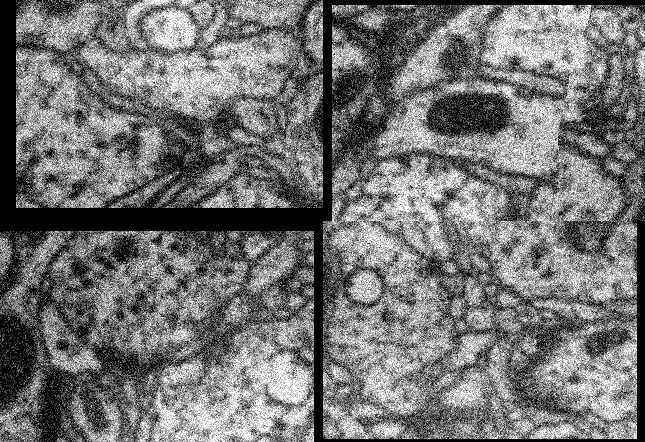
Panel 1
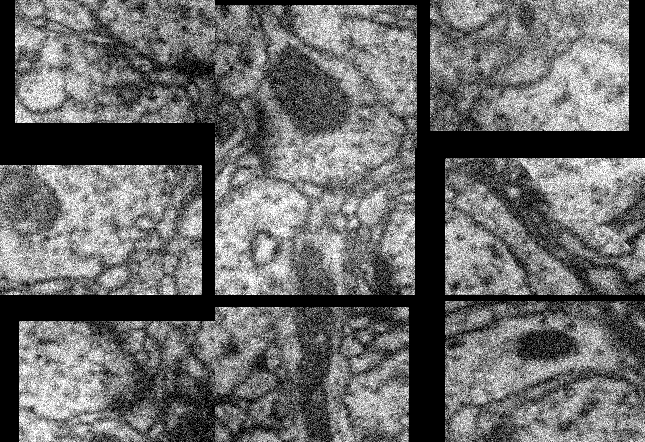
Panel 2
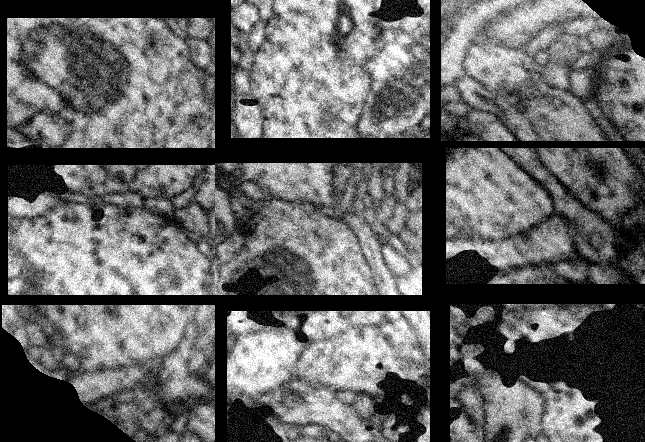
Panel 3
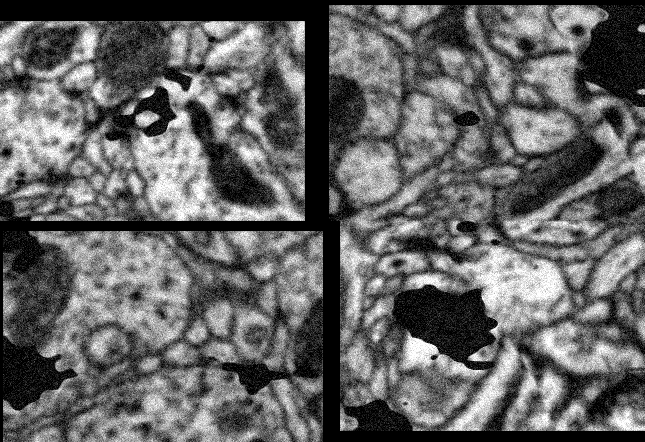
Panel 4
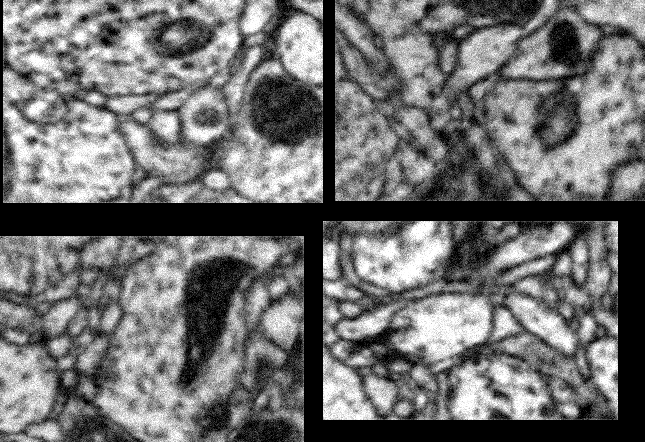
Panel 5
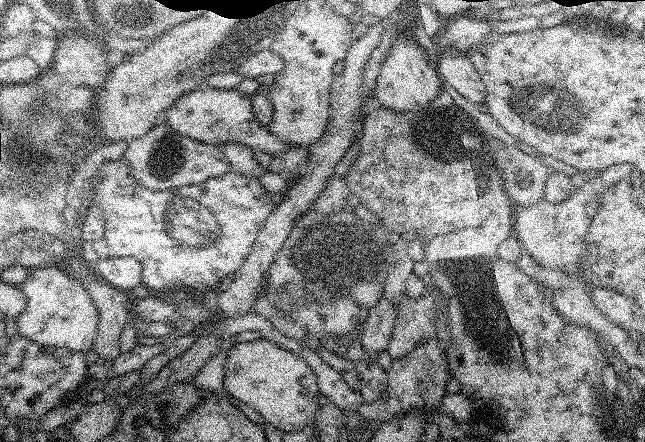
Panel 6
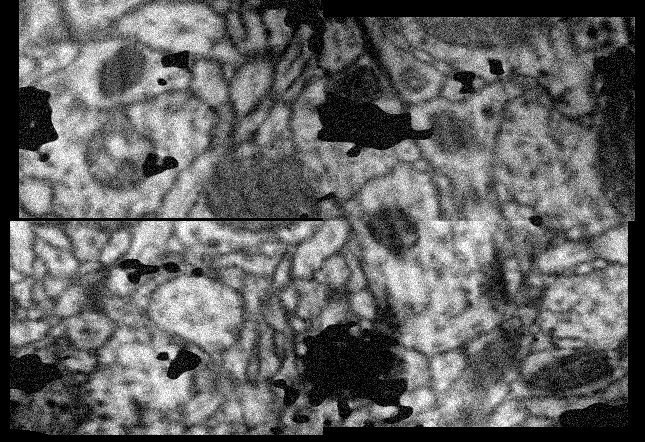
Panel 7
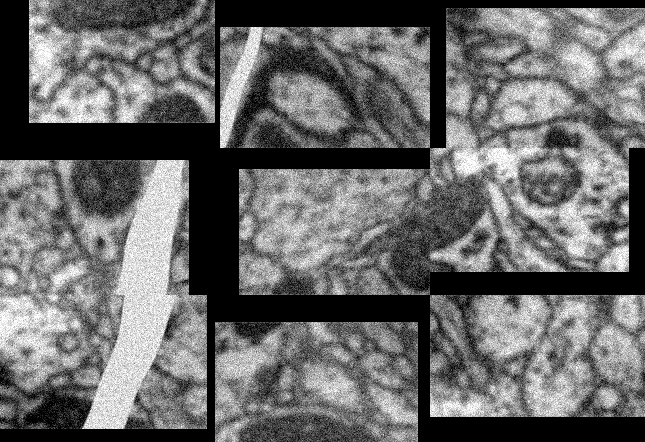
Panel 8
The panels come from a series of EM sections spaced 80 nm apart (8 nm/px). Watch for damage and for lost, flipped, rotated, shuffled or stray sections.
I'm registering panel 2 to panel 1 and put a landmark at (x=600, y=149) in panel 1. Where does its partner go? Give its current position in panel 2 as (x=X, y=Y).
(x=370, y=346)

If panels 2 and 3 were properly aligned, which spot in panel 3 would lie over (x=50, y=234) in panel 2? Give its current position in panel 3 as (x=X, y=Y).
(x=130, y=59)

